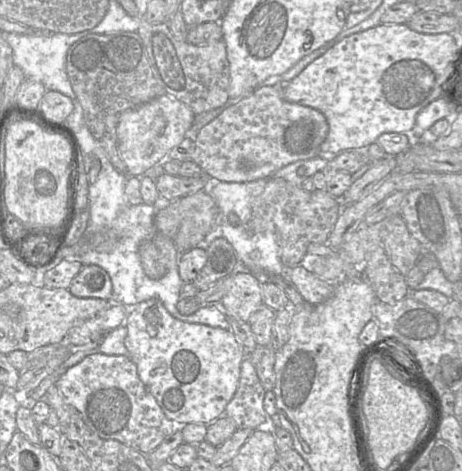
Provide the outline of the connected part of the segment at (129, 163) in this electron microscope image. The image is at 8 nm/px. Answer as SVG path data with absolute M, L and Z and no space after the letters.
M167 94L123 112L118 120L116 135L118 151L126 165L127 175L142 177L162 163L168 153L187 137L194 117L195 114L188 106Z

